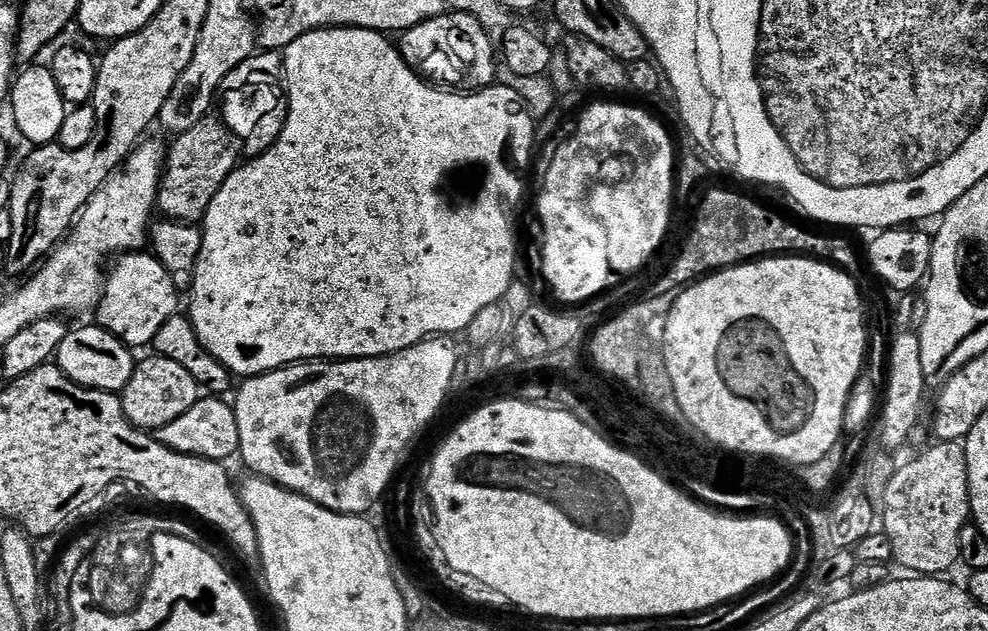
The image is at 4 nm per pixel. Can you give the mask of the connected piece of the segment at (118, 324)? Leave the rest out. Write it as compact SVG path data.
M147 251L129 252L121 255L116 262L113 268L111 265L107 269L104 292L94 309L95 323L117 336L129 348L147 349L158 330L162 330L162 326L177 315L181 293L174 286L174 278L166 274L166 266L162 266L162 262Z

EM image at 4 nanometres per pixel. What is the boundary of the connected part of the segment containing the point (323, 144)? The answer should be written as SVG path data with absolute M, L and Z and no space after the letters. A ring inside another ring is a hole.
M324 27L314 29L312 32L302 34L286 46L282 55L284 57L284 87L288 98L288 117L284 123L282 134L261 156L253 156L247 162L241 163L226 178L222 190L214 194L214 202L210 202L210 210L206 210L202 221L202 250L198 254L198 262L194 266L190 295L192 301L188 304L186 315L191 320L202 346L218 362L228 367L229 372L240 378L260 376L263 372L273 372L276 368L286 368L290 364L301 362L335 362L337 360L365 360L371 356L393 356L396 352L406 350L410 346L420 344L429 338L448 338L451 332L463 333L468 329L474 316L481 313L486 306L499 304L503 301L506 290L517 279L516 272L516 236L512 233L512 204L516 204L524 196L524 180L520 177L520 168L532 156L534 150L533 129L534 121L527 112L527 106L522 98L505 87L491 86L481 92L472 92L469 96L463 96L456 90L445 90L440 86L433 86L429 81L419 77L412 71L412 67L400 57L400 49L395 43L392 44L383 32L375 32L370 29L348 27Z

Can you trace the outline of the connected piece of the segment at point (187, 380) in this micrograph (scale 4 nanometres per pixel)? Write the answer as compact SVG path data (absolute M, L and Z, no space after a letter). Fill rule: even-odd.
M155 354L149 357L149 360L141 359L137 363L130 382L126 382L119 398L128 421L136 428L152 434L157 428L174 422L174 418L182 418L182 414L186 414L194 402L202 399L202 389L197 380L190 378L185 368L178 366L178 362L170 362L170 358Z

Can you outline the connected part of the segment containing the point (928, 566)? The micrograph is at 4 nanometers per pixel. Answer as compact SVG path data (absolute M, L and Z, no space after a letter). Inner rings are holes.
M958 440L932 442L925 452L920 452L909 464L901 463L894 478L886 489L885 510L882 513L884 525L882 531L892 547L892 560L902 567L909 568L909 573L919 574L924 578L936 578L947 568L952 568L960 560L960 535L964 525L969 523L968 507L969 470L966 465L966 450Z

